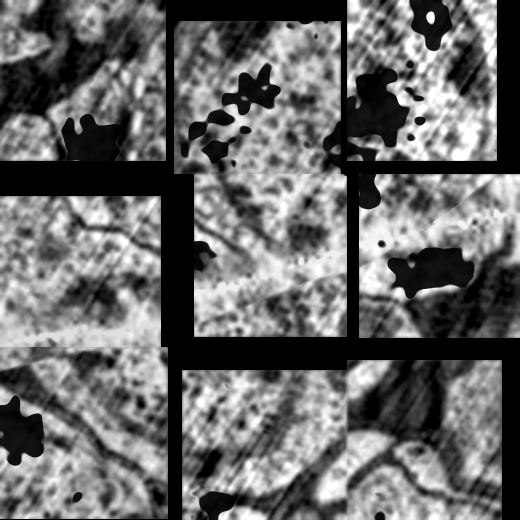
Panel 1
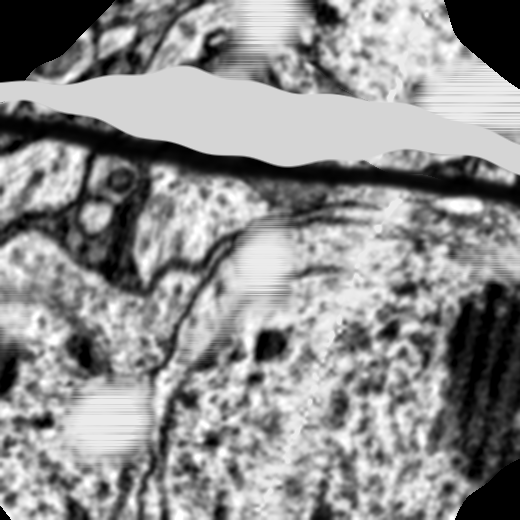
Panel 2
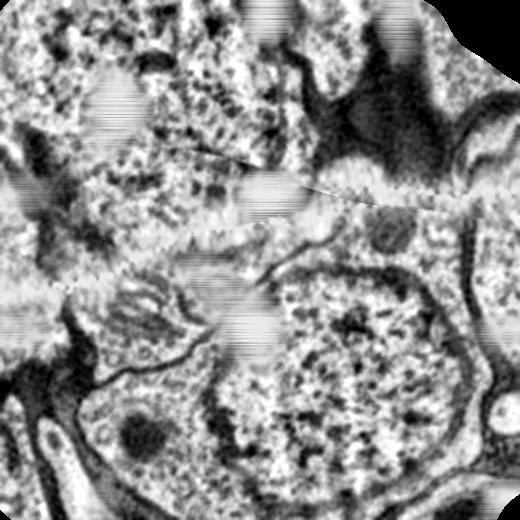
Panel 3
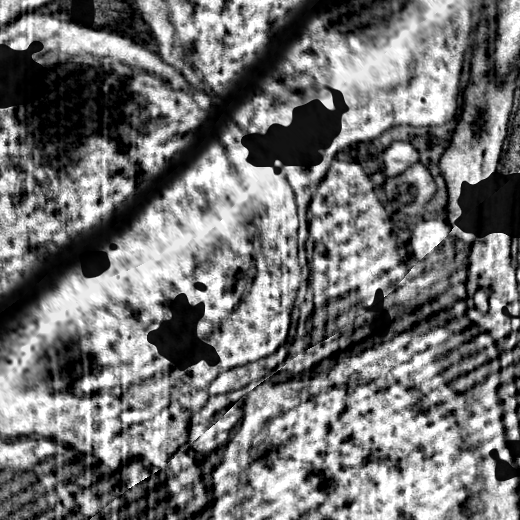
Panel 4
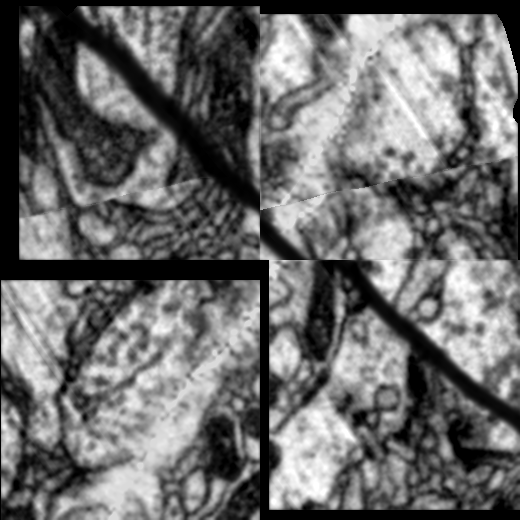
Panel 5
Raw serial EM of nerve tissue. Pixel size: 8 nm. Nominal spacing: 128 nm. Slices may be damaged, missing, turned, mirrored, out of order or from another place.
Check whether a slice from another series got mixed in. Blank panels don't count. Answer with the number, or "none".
5

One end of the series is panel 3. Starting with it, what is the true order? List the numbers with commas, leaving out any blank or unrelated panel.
3, 1, 2, 4

